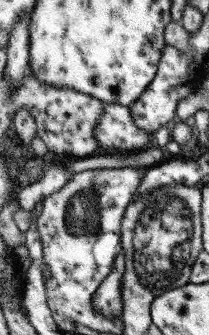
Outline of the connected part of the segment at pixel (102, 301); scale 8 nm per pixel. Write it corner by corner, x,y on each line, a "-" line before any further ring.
118,252
110,274
98,285
91,298
93,312
103,318
121,319
120,279
124,275
122,272
124,272
124,256
122,252

